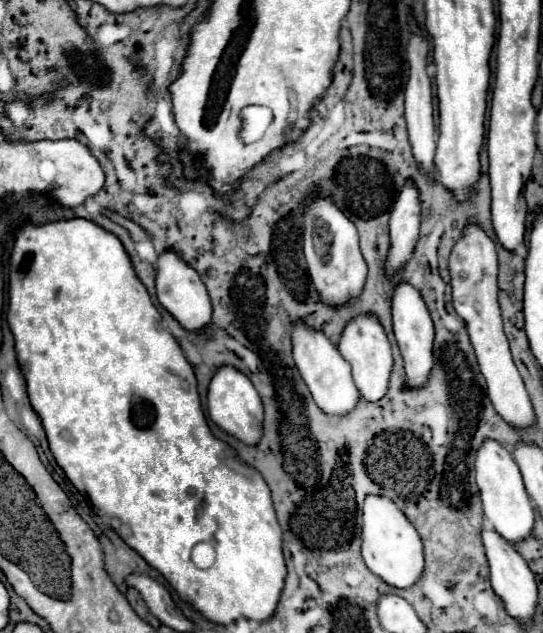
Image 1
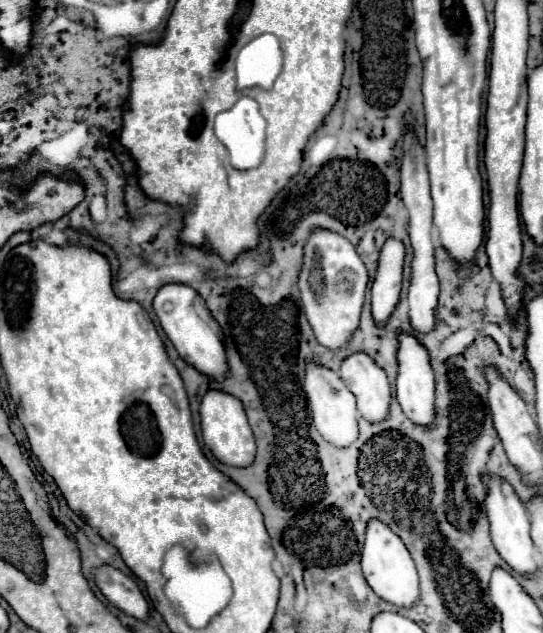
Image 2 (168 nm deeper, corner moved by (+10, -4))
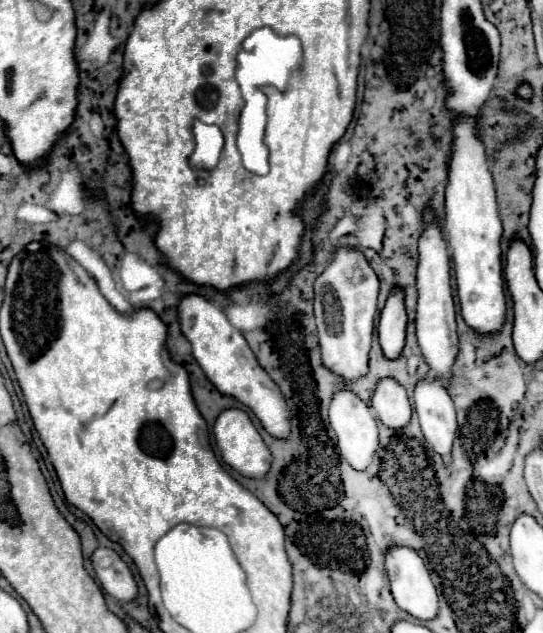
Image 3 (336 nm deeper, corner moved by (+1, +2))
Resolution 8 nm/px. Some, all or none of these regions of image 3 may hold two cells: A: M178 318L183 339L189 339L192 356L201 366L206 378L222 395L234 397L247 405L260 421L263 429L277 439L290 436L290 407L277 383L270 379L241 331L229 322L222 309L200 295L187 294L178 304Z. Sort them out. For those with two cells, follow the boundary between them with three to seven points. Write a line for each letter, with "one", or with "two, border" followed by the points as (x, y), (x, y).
A: one

